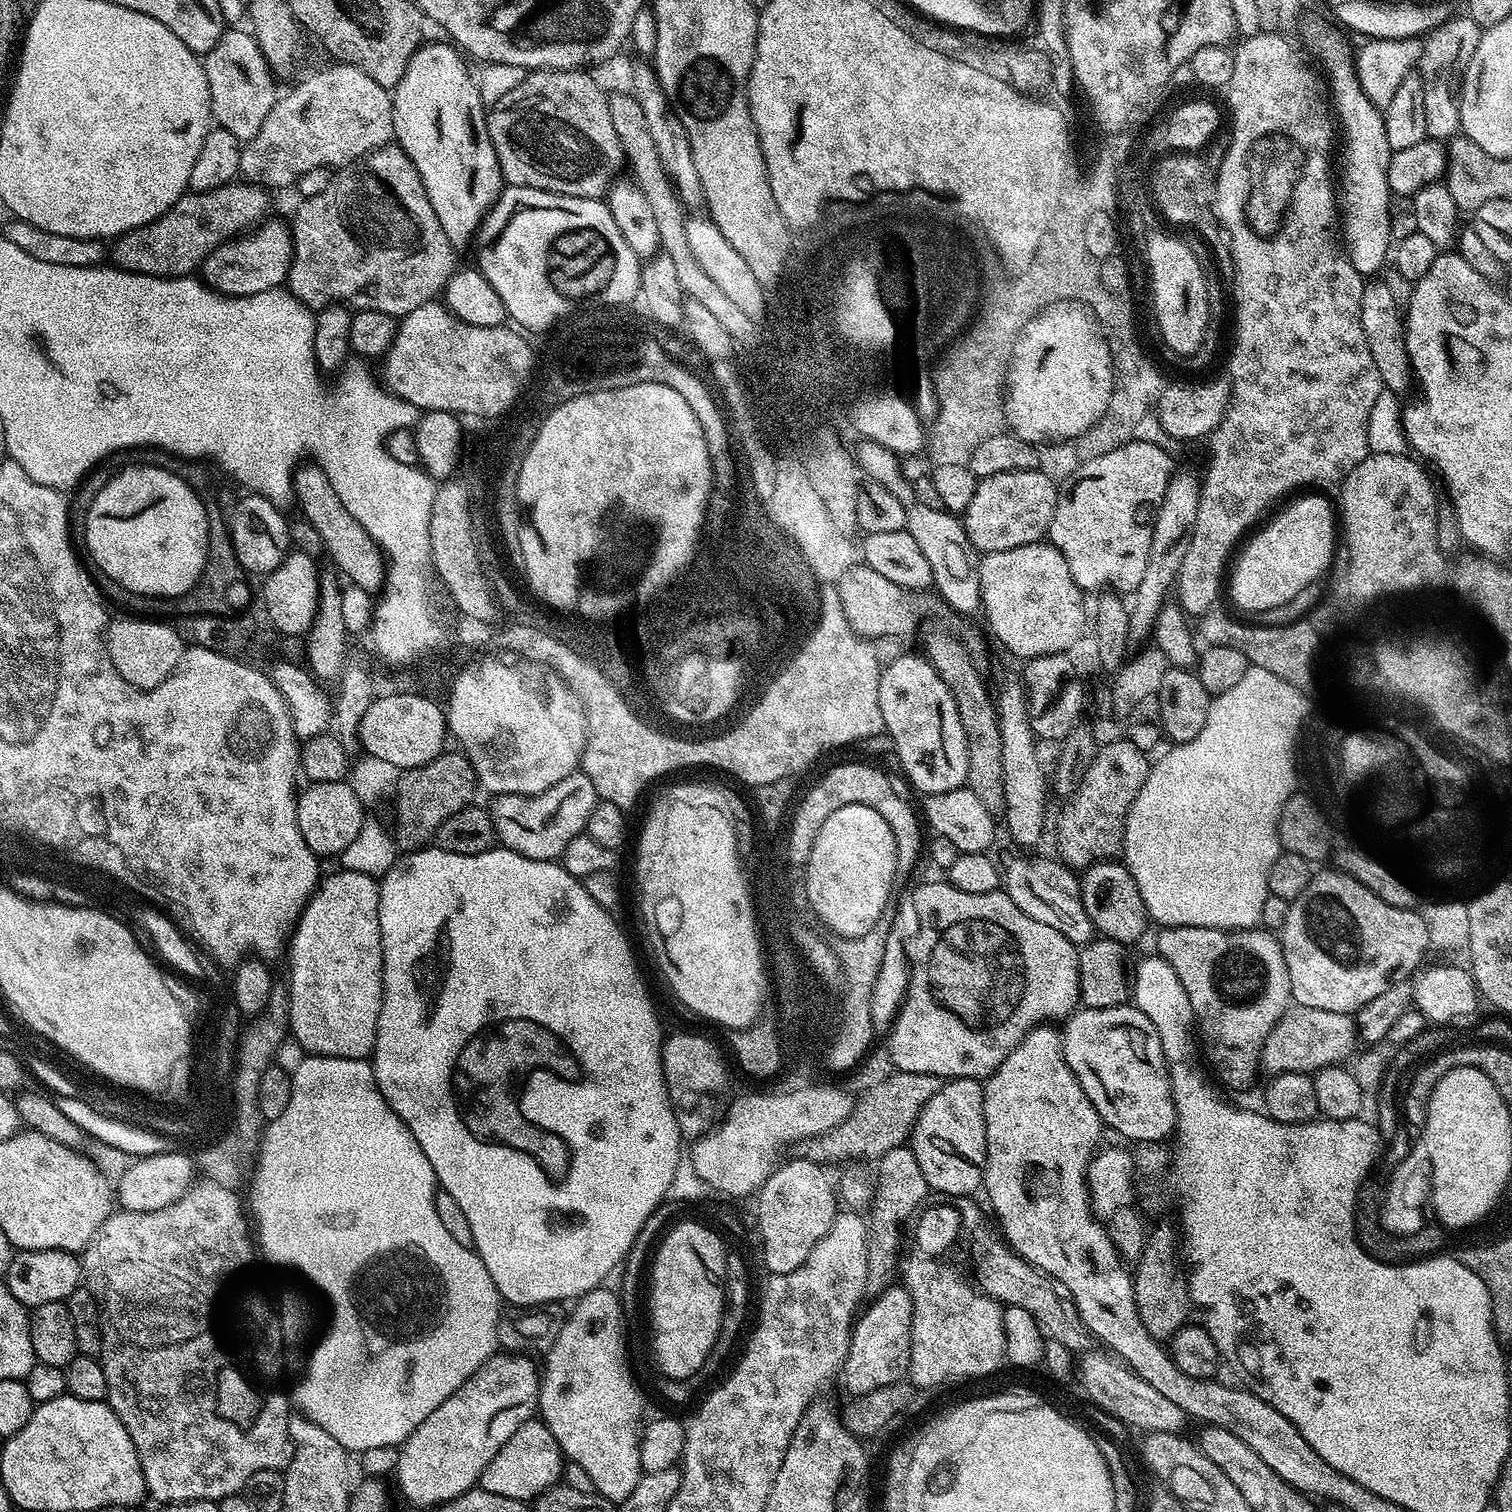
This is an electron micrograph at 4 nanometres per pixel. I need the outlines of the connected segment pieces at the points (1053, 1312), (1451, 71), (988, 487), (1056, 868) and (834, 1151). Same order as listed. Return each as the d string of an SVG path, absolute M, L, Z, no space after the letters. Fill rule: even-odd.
M972 1198L961 1199L958 1209L966 1236L968 1232L968 1256L972 1259L972 1272L976 1275L975 1287L1001 1306L1022 1306L1022 1310L1034 1314L1034 1318L1044 1330L1045 1337L1062 1342L1073 1354L1089 1351L1093 1347L1094 1337L1082 1322L1078 1306L1074 1306L1072 1297L1064 1291L1059 1282L1017 1256L993 1229L992 1233L974 1201Z
M1456 14L1445 21L1424 40L1424 53L1418 65L1418 75L1424 87L1426 106L1426 130L1431 139L1448 142L1460 132L1460 98L1458 89L1464 81L1464 71L1478 47L1481 34L1480 25L1474 23L1467 14Z
M1018 470L983 477L974 490L974 498L970 498L970 506L966 506L966 510L962 513L964 529L970 538L972 547L976 549L977 553L987 554L1014 550L1014 546L1041 543L1047 537L1048 527L1054 518L1057 495L1057 481L1039 470Z
M1016 858L1004 868L1004 891L1024 914L1058 930L1072 944L1083 946L1096 934L1082 904L1079 877L1061 861L1046 858Z
M893 1071L884 1081L861 1091L861 1096L853 1103L852 1112L834 1130L814 1140L803 1141L798 1148L799 1155L821 1166L868 1162L864 1160L879 1161L881 1156L901 1147L911 1137L920 1111L926 1106L926 1102L930 1102L930 1098L940 1088L941 1083L939 1076Z

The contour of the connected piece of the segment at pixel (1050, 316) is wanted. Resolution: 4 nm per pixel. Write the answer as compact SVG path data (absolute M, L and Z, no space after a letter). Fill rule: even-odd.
M1058 301L1042 316L1040 324L1026 335L1021 350L1015 356L1005 406L1013 435L1037 446L1059 445L1060 440L1075 441L1075 434L1089 428L1092 420L1105 413L1110 393L1109 373L1106 339L1095 321L1095 313L1082 301Z

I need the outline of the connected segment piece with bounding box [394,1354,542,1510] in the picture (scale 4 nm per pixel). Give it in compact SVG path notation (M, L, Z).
M493 1354L399 1445L394 1479L401 1494L416 1508L436 1510L477 1487L490 1458L522 1422L537 1415L541 1375L537 1361L527 1354Z

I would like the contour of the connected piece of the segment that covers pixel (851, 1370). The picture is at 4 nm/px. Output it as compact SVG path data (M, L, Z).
M893 1286L880 1293L871 1303L853 1323L848 1356L844 1360L842 1377L849 1397L870 1394L870 1390L890 1386L909 1375L912 1326L910 1294L903 1286Z

